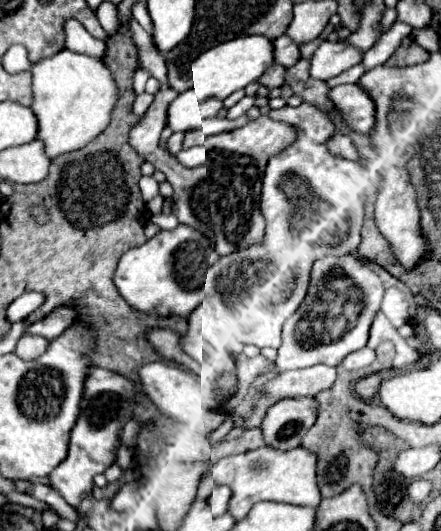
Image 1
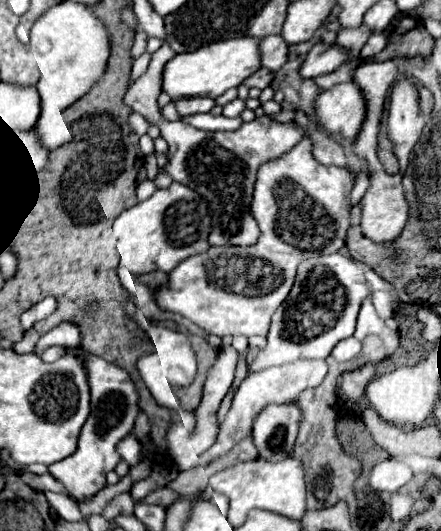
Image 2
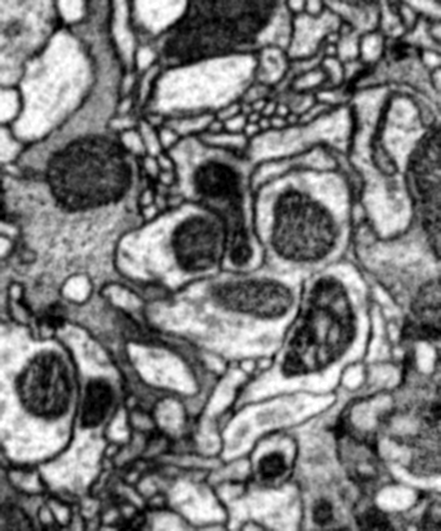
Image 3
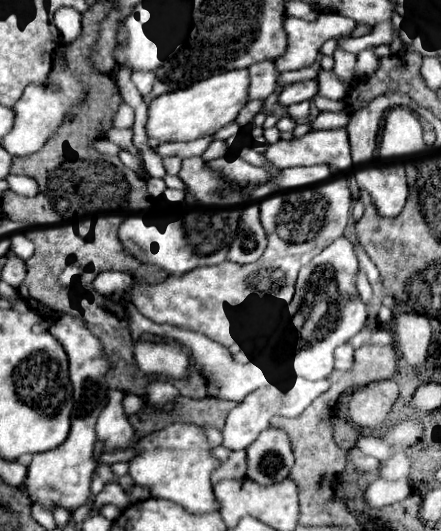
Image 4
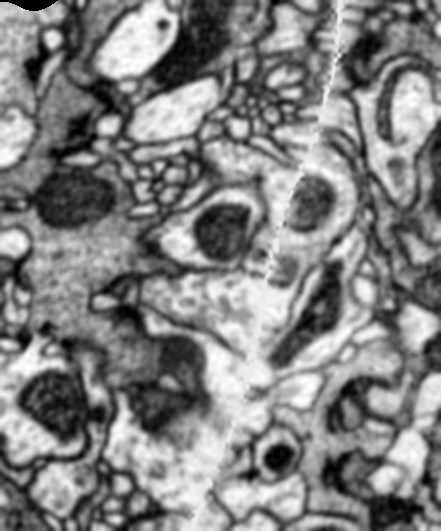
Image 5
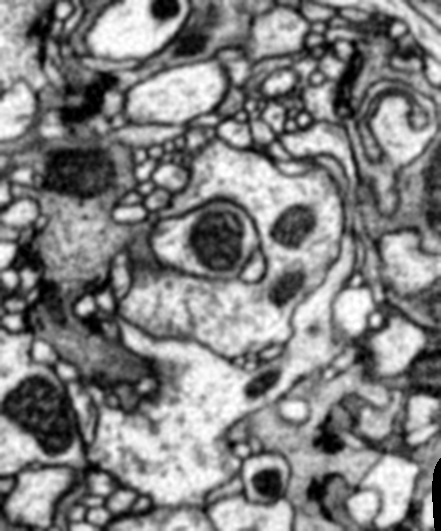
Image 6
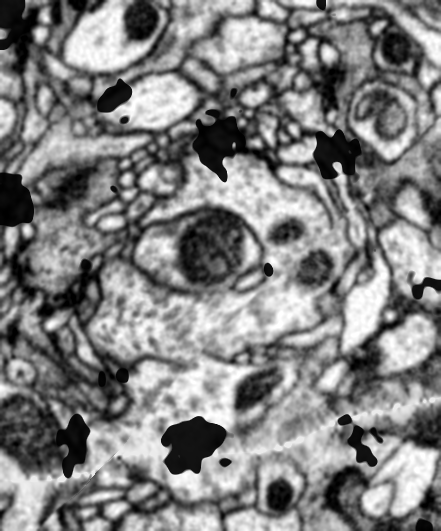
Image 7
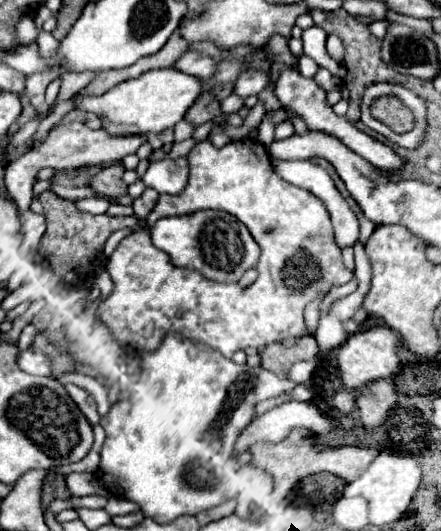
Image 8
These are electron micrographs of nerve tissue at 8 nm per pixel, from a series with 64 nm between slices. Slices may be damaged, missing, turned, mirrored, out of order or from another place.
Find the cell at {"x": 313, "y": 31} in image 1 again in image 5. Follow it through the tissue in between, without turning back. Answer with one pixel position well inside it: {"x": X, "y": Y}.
{"x": 291, "y": 27}

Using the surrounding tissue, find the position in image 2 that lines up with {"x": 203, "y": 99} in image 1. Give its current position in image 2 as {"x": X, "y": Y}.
{"x": 202, "y": 92}

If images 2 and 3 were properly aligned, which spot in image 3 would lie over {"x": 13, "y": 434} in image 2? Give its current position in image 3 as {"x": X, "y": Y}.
{"x": 5, "y": 426}

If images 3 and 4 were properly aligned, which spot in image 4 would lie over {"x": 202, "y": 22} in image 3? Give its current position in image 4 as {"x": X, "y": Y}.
{"x": 204, "y": 42}

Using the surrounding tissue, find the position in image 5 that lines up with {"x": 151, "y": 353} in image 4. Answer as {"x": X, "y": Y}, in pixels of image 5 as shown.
{"x": 169, "y": 350}

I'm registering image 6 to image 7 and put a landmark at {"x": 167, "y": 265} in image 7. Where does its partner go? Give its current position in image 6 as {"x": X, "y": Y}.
{"x": 188, "y": 254}

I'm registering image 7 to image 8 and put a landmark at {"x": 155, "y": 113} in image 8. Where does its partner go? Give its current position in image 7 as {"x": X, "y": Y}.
{"x": 147, "y": 119}

